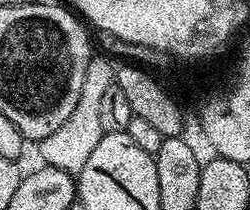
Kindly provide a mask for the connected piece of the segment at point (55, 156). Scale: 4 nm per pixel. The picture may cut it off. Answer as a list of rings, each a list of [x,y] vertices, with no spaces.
[[[100,53],[93,54],[86,65],[86,77],[82,77],[82,93],[78,93],[78,105],[74,105],[74,113],[50,133],[50,137],[39,140],[40,155],[45,164],[49,167],[57,167],[59,171],[65,173],[79,173],[82,165],[94,153],[98,141],[106,132],[102,129],[102,116],[98,113],[98,108],[102,106],[102,96],[106,94],[106,89],[114,85],[116,77],[116,67],[106,56]]]

